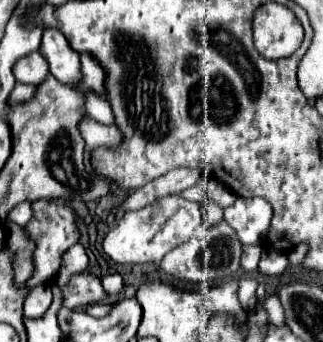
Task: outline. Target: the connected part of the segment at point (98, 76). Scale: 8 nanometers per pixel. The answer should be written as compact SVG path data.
M80 53L80 65L82 65L82 85L96 91L96 95L106 97L106 87L104 87L104 77L106 71L102 65L88 53Z

